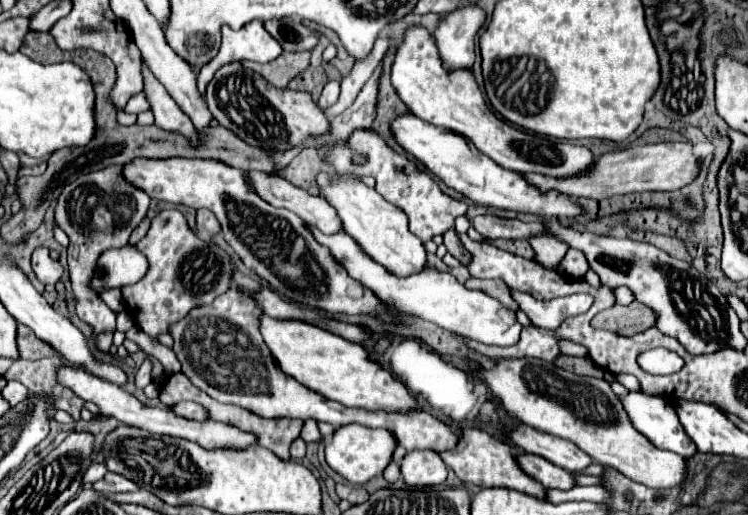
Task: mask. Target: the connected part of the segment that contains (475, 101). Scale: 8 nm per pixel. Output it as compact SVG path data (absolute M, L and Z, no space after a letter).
M407 27L407 35L403 45L397 49L397 57L391 71L393 87L397 89L401 101L409 107L413 115L419 119L433 123L435 127L449 129L453 133L465 135L475 147L491 157L497 165L517 171L517 173L541 173L547 177L577 177L593 169L597 157L591 149L567 141L543 137L521 127L509 125L507 121L495 117L487 107L471 71L447 73L441 65L435 41L423 27Z

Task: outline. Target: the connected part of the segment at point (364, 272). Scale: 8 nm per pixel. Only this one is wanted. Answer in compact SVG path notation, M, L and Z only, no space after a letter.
M311 229L311 233L317 237L321 245L325 245L337 261L341 261L349 273L349 277L357 279L363 287L371 289L381 301L397 309L399 313L421 317L425 321L437 323L439 327L457 333L465 339L479 341L485 345L497 345L497 347L511 347L517 345L519 333L521 333L521 323L517 321L515 313L505 309L497 299L485 295L483 291L473 291L461 285L453 275L441 273L433 267L425 267L425 271L415 273L411 277L395 277L389 271L385 271L381 265L377 265L373 259L369 259L363 249L345 233L335 233L335 235L323 235L317 229Z

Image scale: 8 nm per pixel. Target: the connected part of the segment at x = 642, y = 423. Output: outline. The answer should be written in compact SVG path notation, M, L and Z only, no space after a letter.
M629 393L621 397L635 429L643 433L655 447L673 451L685 459L697 453L693 441L679 423L679 417L669 401L659 397L645 397L643 393Z

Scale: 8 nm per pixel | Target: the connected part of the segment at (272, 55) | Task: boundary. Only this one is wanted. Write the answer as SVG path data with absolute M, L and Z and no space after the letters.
M253 21L249 25L243 25L239 31L233 31L229 27L223 29L223 43L219 53L213 57L213 61L205 63L199 69L197 75L197 89L201 99L205 99L205 89L213 77L213 73L231 61L257 61L257 63L269 63L275 61L283 53L281 45L269 37L261 21Z

